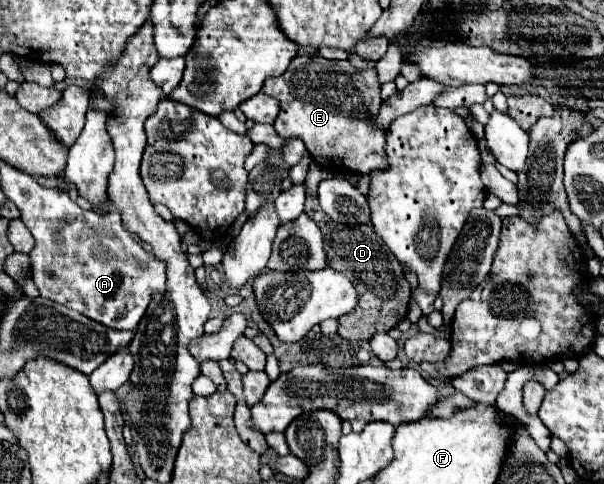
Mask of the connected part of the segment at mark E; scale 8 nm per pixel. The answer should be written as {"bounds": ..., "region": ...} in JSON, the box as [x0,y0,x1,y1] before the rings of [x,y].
{"bounds":[262,55,388,173],"region":[[[298,55],[290,61],[290,67],[280,77],[264,81],[262,91],[280,101],[280,113],[274,121],[274,129],[280,137],[300,137],[314,163],[328,167],[332,173],[358,173],[384,171],[388,167],[386,155],[386,129],[378,129],[376,117],[382,105],[380,81],[376,69],[356,69],[348,61],[328,61],[320,55]]]}

